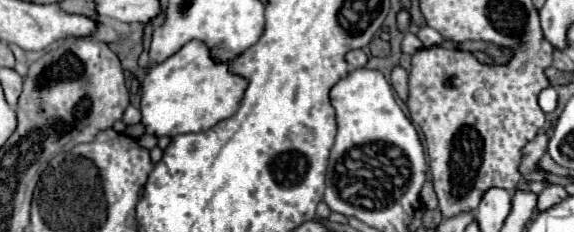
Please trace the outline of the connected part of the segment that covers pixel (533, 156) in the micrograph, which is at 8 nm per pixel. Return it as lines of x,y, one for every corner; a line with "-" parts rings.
539,133
533,141
529,141
529,143
521,149
521,165
519,165
519,173
521,173
521,175
533,171
535,163
543,157
543,153
545,153
545,149
547,149
547,141
549,141
549,135
547,135
547,133

